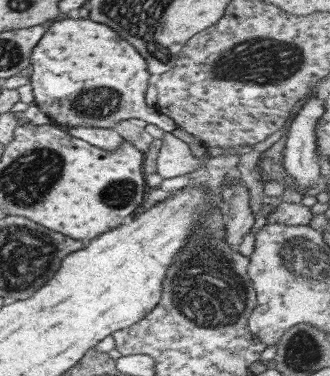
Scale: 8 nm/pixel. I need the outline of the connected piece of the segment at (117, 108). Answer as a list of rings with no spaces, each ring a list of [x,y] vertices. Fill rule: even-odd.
[[[89,19],[55,21],[33,46],[30,64],[29,83],[33,102],[59,129],[77,126],[112,128],[117,121],[129,117],[156,125],[163,132],[171,132],[176,128],[173,120],[161,115],[155,107],[148,107],[143,100],[148,85],[147,77],[150,75],[146,70],[145,61],[129,43],[119,39],[117,33],[105,25],[93,23]]]

